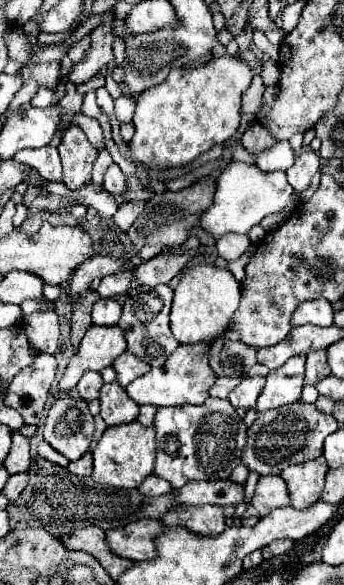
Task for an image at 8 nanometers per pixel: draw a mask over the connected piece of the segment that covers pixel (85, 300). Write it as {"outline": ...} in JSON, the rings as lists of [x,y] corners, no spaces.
{"outline":[[[86,290],[86,292],[76,300],[76,304],[74,304],[74,308],[72,308],[72,344],[74,344],[74,348],[78,348],[80,340],[82,340],[84,334],[86,334],[86,330],[92,326],[92,316],[90,316],[90,312],[92,312],[92,306],[94,306],[94,302],[96,302],[98,298],[100,298],[100,296],[98,296],[96,290]]]}

